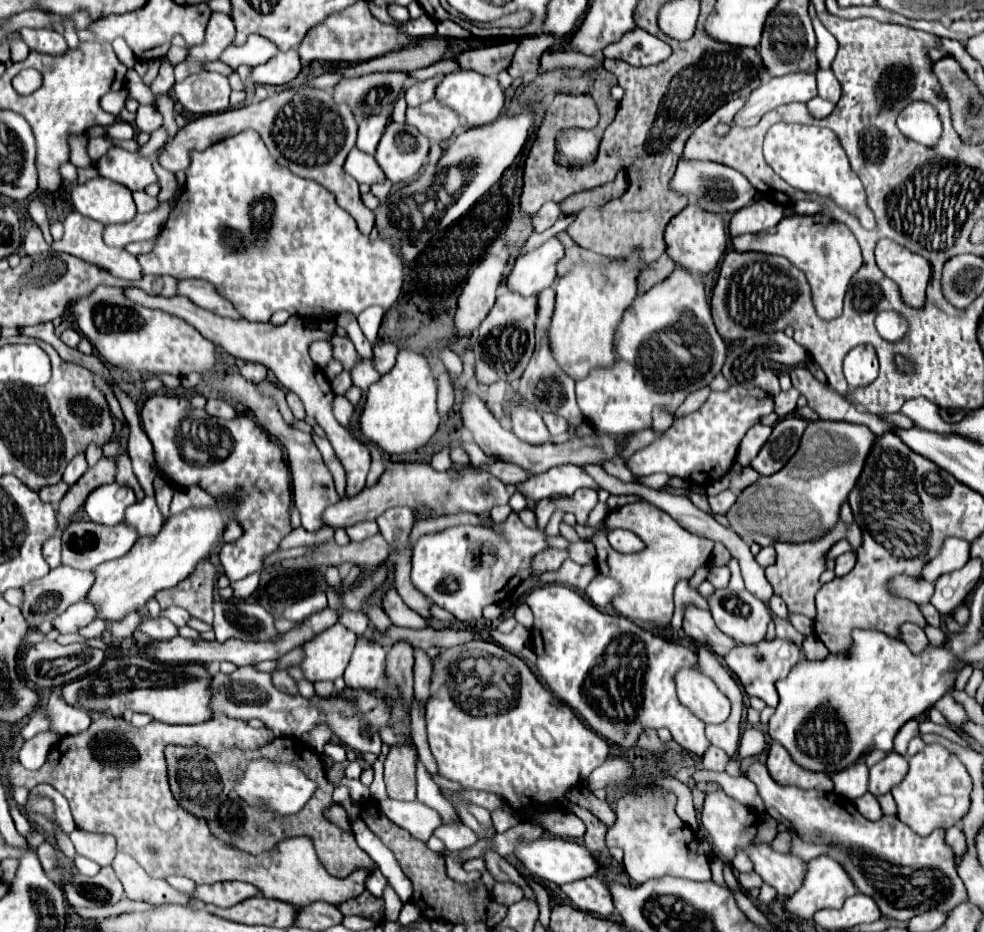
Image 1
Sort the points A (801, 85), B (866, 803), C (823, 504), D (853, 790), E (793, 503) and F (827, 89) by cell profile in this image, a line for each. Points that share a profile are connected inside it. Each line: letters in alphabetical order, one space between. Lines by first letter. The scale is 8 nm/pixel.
A
B
C E
D
F

